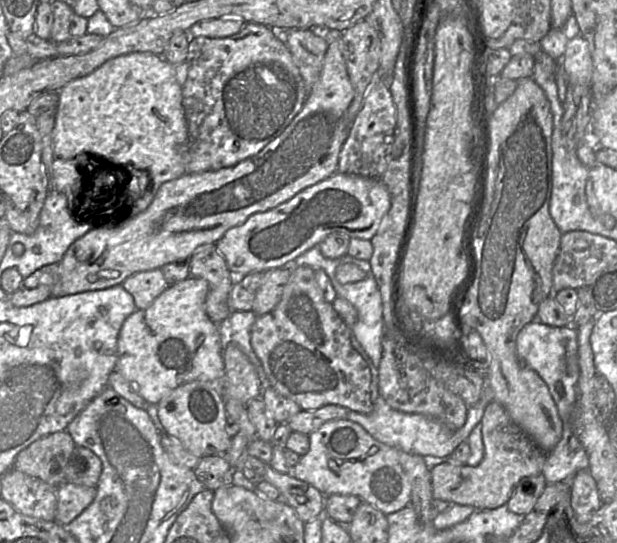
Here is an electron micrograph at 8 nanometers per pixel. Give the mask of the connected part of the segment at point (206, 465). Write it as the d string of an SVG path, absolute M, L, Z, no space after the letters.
M224 456L200 458L199 464L193 471L206 489L214 491L232 484L234 469Z

